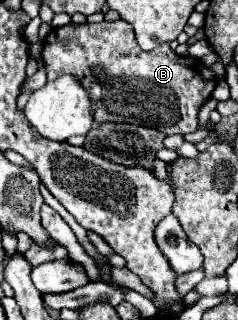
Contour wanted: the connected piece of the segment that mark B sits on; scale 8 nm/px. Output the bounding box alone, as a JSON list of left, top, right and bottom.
[42,20,216,134]

